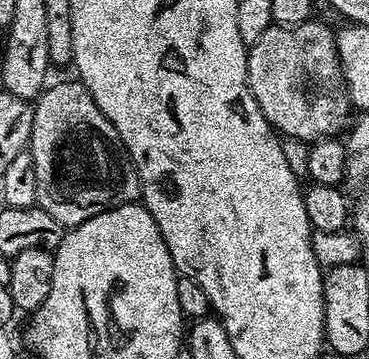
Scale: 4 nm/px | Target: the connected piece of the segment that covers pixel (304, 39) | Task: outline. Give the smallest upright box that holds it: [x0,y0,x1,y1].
[248,21,353,145]

